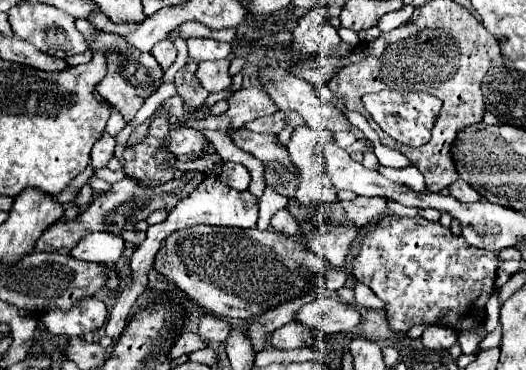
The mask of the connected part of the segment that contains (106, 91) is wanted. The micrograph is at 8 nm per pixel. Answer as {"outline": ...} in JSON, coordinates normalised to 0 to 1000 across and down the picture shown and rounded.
{"outline":[[[184,89],[184,100],[173,116],[173,138],[184,132],[207,132],[207,181],[203,181],[203,203],[200,214],[184,230],[184,251],[192,262],[200,262],[211,284],[222,289],[222,300],[238,316],[241,332],[253,327],[257,305],[264,300],[264,289],[272,284],[272,273],[291,257],[302,235],[306,235],[306,214],[310,214],[310,186],[302,181],[302,170],[291,159],[287,143],[272,143],[249,122],[241,122],[234,111],[234,100],[215,95],[215,89]]]}

